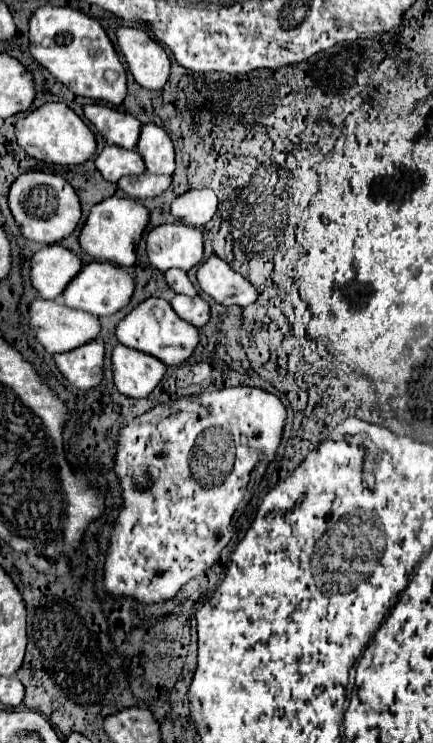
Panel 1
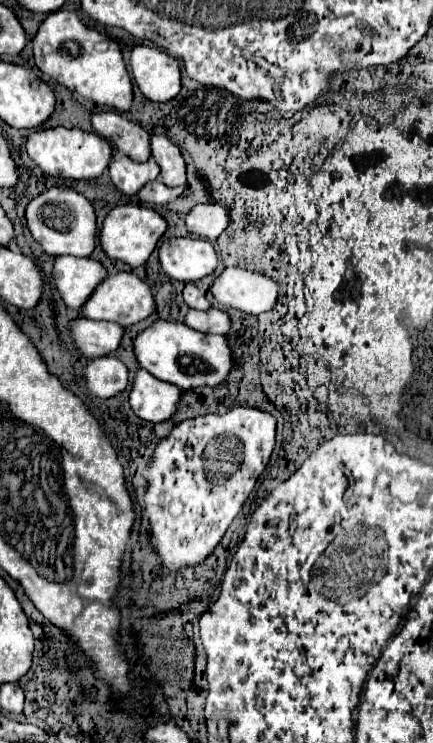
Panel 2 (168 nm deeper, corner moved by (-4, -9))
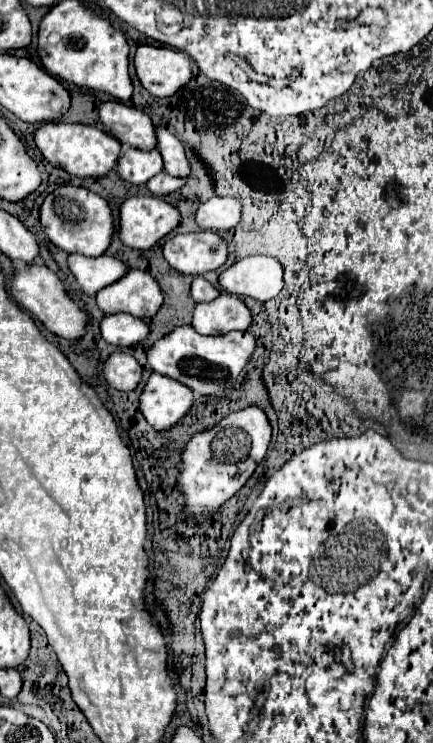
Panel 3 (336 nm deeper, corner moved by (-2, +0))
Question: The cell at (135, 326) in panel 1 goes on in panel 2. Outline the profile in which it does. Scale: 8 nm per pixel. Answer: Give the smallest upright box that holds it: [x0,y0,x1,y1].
[134,321,234,391]

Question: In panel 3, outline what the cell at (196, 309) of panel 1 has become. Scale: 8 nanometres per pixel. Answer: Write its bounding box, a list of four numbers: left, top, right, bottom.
[192,294,252,334]

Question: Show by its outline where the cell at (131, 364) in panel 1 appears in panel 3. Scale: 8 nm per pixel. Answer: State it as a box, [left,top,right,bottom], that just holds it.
[140,372,192,430]

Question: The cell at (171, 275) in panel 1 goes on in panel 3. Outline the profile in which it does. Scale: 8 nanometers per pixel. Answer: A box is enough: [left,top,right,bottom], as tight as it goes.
[190,276,220,302]

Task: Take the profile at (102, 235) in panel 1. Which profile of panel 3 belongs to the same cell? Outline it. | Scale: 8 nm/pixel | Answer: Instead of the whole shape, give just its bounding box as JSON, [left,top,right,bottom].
[120,196,180,250]

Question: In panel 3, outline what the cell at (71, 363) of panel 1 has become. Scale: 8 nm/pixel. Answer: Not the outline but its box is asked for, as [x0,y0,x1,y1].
[102,352,142,392]

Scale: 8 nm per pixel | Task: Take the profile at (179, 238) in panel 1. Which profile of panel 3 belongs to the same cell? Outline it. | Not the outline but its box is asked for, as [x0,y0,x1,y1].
[162,230,228,276]

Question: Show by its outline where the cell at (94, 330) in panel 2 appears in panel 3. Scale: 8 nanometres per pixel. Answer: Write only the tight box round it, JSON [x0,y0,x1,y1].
[100,314,148,346]

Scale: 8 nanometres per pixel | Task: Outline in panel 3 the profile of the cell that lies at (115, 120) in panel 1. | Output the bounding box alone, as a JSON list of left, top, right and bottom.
[98,102,156,150]

